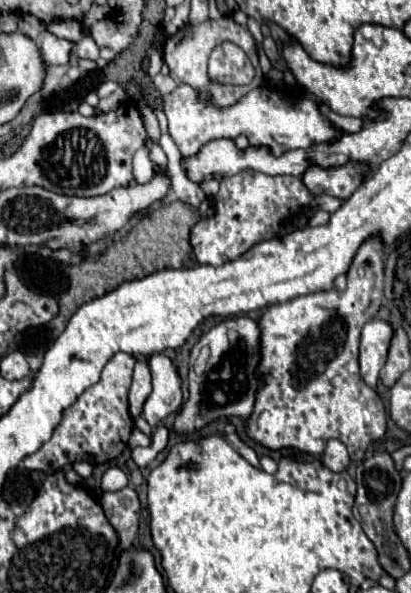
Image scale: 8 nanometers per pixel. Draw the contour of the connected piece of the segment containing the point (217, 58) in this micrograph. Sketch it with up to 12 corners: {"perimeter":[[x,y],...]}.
{"perimeter":[[221,43],[209,57],[213,81],[249,83],[253,65],[241,47]]}

